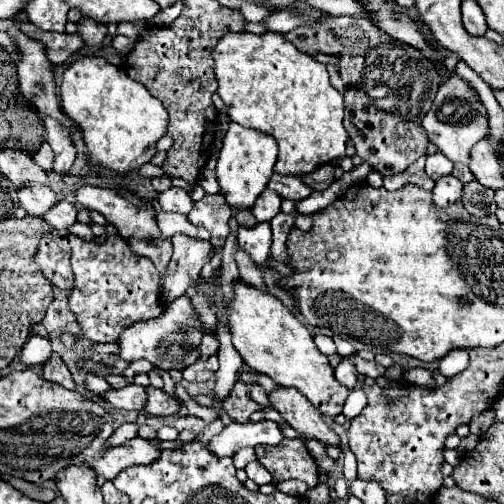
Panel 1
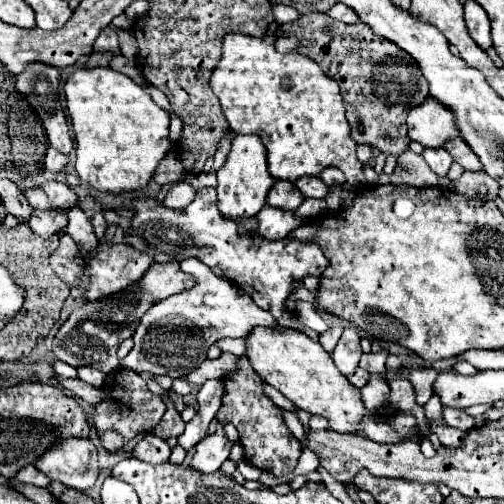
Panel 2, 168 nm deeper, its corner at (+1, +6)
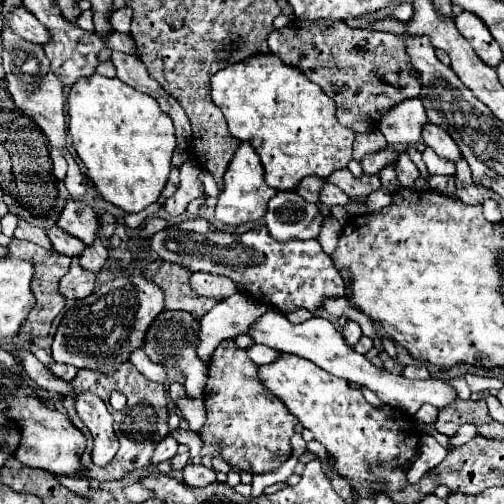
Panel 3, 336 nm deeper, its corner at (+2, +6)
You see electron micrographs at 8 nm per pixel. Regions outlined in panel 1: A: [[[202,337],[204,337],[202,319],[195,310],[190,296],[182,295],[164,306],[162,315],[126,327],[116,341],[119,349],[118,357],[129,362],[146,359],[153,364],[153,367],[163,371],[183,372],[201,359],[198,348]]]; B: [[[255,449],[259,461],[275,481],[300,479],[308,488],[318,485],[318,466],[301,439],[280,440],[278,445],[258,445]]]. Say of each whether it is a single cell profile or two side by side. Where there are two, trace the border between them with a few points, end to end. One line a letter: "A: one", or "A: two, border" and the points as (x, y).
A: one
B: one

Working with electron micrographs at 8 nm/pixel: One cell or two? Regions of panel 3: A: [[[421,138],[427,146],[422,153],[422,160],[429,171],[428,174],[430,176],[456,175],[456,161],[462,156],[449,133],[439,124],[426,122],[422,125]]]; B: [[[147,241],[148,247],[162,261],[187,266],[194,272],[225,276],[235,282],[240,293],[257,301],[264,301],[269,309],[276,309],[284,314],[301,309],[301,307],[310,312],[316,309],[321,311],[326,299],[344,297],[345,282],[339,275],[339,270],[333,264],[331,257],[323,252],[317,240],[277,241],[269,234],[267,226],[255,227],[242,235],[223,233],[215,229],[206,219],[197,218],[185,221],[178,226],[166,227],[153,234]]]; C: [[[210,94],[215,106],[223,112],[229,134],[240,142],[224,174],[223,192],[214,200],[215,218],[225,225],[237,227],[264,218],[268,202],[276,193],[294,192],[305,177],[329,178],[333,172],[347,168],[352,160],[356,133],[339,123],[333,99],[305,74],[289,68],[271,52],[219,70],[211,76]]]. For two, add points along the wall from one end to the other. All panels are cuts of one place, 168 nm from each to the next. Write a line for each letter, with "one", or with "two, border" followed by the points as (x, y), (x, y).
A: two, border (427, 146), (444, 158), (449, 158), (455, 162)
B: one
C: two, border (240, 142), (246, 141), (252, 147), (263, 169), (264, 181), (278, 191)

